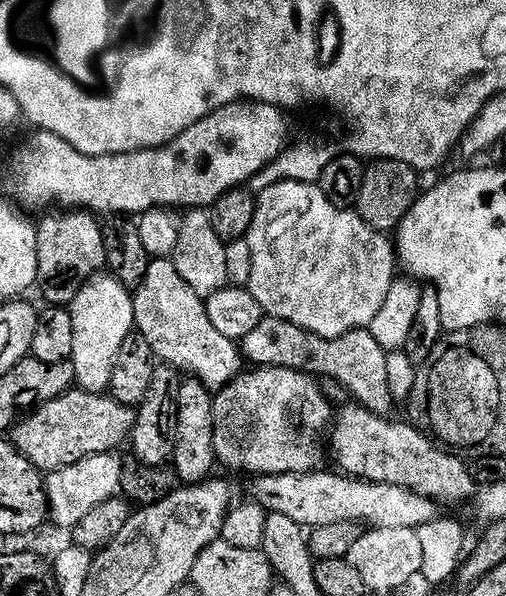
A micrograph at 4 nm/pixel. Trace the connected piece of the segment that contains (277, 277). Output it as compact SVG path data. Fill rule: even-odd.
M285 179L283 183L275 183L265 191L259 192L254 221L246 238L250 245L250 253L254 257L254 269L250 273L247 290L252 292L254 301L258 301L258 305L262 305L265 316L290 321L302 330L314 333L318 337L337 339L351 331L368 328L374 321L378 309L382 309L382 305L386 301L386 293L390 293L390 285L398 278L398 260L393 240L385 232L375 231L373 227L366 225L366 221L362 221L362 217L356 214L355 210L333 205L326 197L326 193L322 193L320 186L314 183L299 183Z

